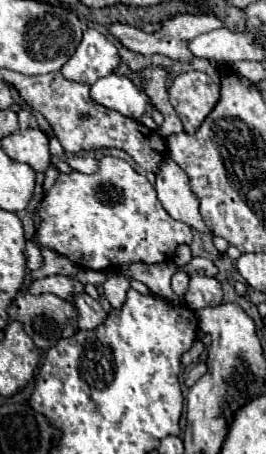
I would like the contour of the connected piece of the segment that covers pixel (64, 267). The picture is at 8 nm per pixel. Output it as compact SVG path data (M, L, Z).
M39 245L39 249L41 249L41 253L43 253L43 259L45 259L45 261L43 261L43 267L41 267L41 269L37 269L37 271L33 271L33 273L31 273L31 277L33 277L33 279L47 277L47 275L55 275L55 273L61 273L61 275L73 277L73 275L79 271L79 267L77 267L77 265L73 265L73 261L69 261L67 257L61 257L59 253L51 251L49 247Z

